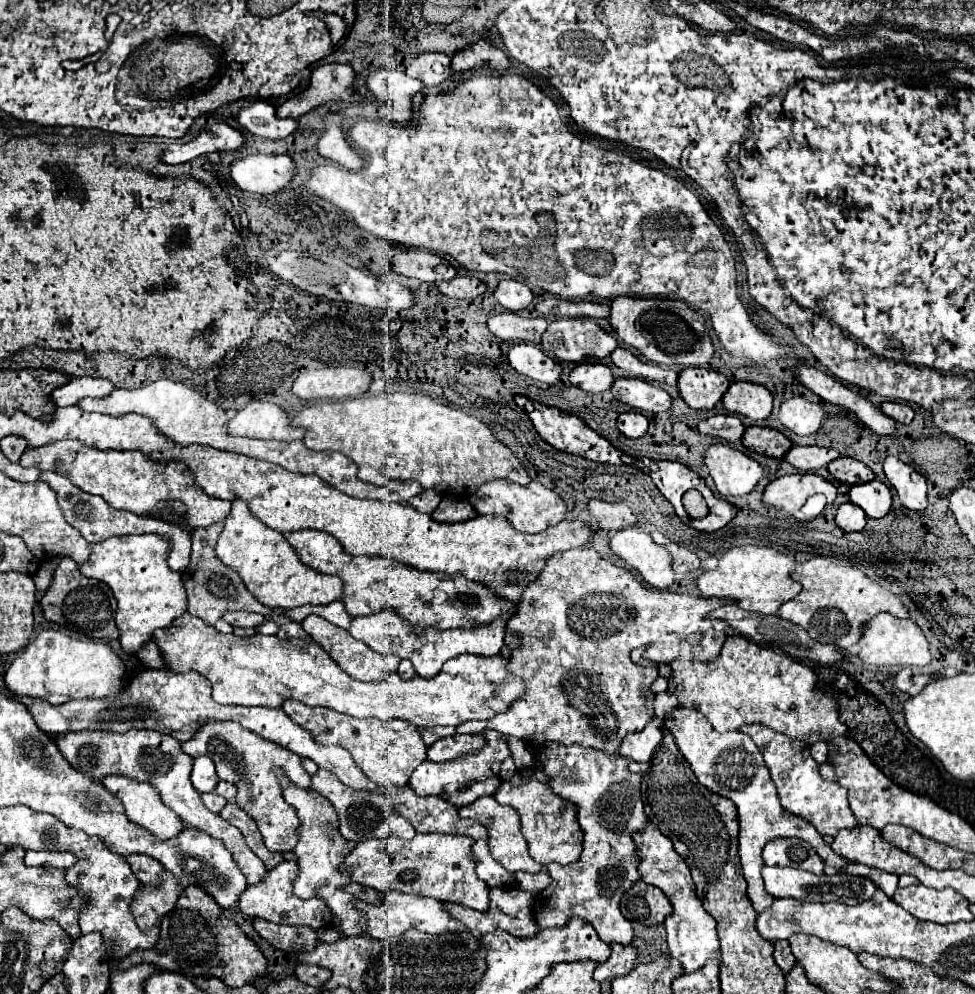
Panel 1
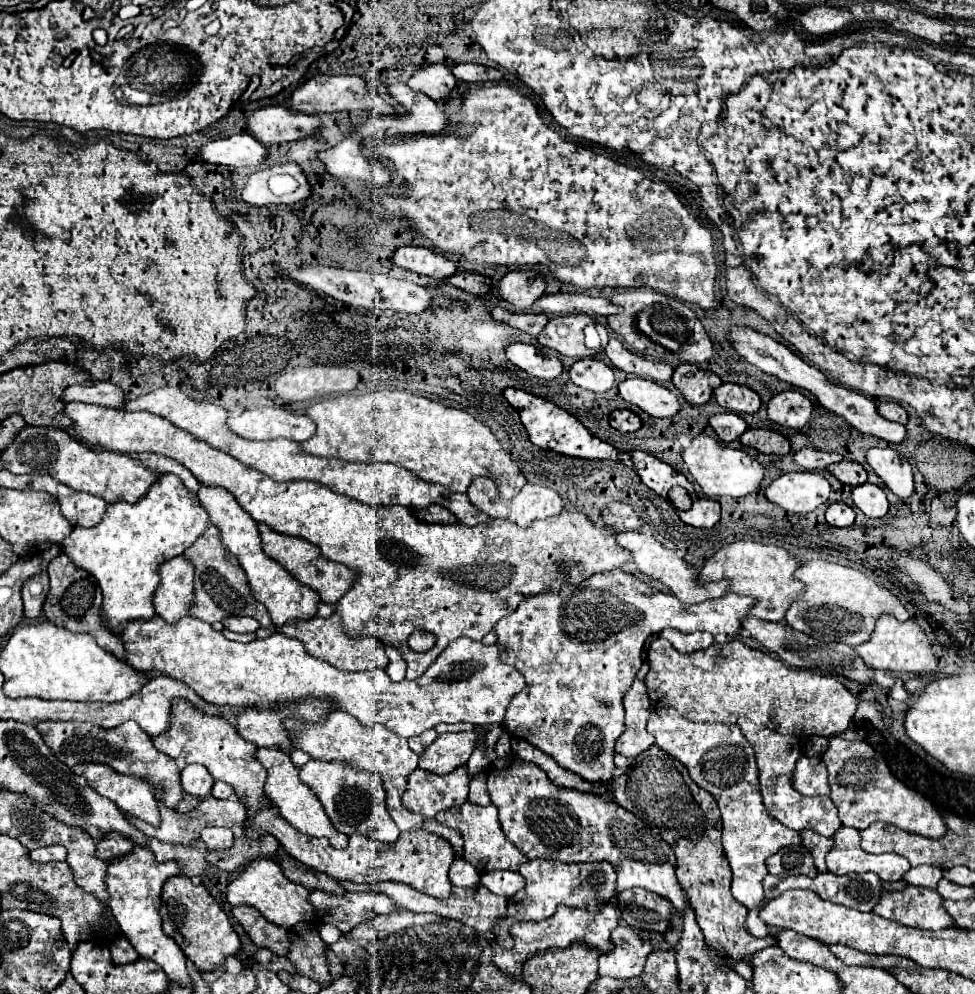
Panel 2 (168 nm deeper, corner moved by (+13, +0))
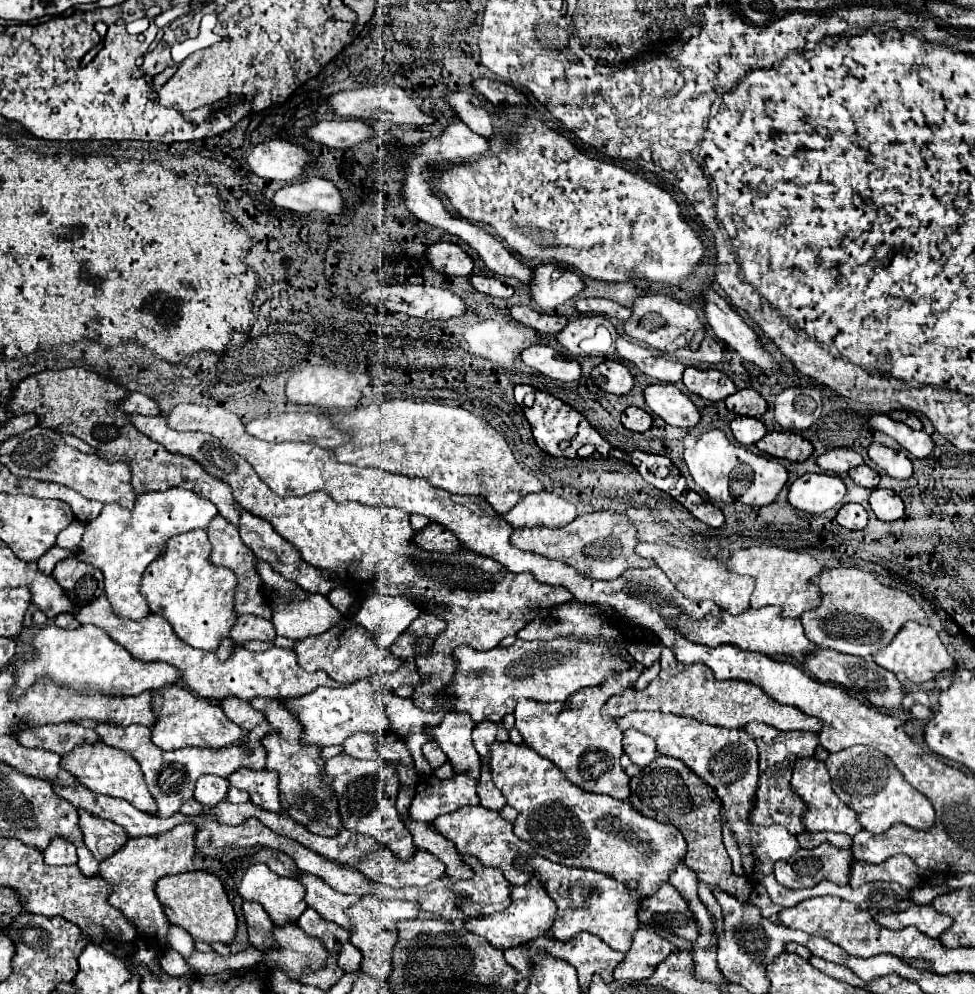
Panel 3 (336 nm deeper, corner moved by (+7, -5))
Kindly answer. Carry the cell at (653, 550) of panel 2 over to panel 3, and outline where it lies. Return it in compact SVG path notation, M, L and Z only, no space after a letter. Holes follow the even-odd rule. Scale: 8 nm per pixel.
M654 541L654 543L638 543L636 553L642 557L650 557L656 561L656 565L668 575L668 579L676 585L676 589L690 597L690 599L710 599L714 601L720 609L728 611L730 615L740 615L750 607L750 595L754 591L754 579L750 577L740 577L728 571L726 563L715 558L698 557L686 549L672 547L664 541Z

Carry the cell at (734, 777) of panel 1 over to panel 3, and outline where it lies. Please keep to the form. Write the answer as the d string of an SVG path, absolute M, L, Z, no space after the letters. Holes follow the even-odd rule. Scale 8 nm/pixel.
M638 711L616 719L622 731L638 729L644 735L650 735L656 741L658 753L684 761L694 773L698 773L720 797L724 817L740 845L742 865L748 877L760 879L762 875L772 873L772 867L780 859L792 857L800 845L792 833L782 825L756 827L748 821L752 811L752 799L758 783L758 749L754 739L744 729L724 729L708 723L700 723L682 715L656 715L656 711Z

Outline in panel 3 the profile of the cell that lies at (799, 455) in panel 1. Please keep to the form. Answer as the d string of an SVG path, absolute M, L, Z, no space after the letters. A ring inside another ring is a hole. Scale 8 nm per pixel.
M838 447L838 449L830 449L830 451L826 451L824 455L820 455L820 457L816 459L816 463L818 463L824 471L828 471L828 473L842 475L842 473L846 473L848 469L862 465L864 459L862 459L860 453L856 453L856 451L848 449L848 447Z

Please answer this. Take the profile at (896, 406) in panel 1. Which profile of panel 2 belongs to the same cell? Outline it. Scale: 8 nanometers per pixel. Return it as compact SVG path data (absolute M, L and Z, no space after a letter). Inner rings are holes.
M882 400L882 402L878 404L878 412L880 412L880 416L884 416L884 418L890 420L890 422L906 424L906 420L908 420L906 410L904 410L900 404L890 402L890 400Z

